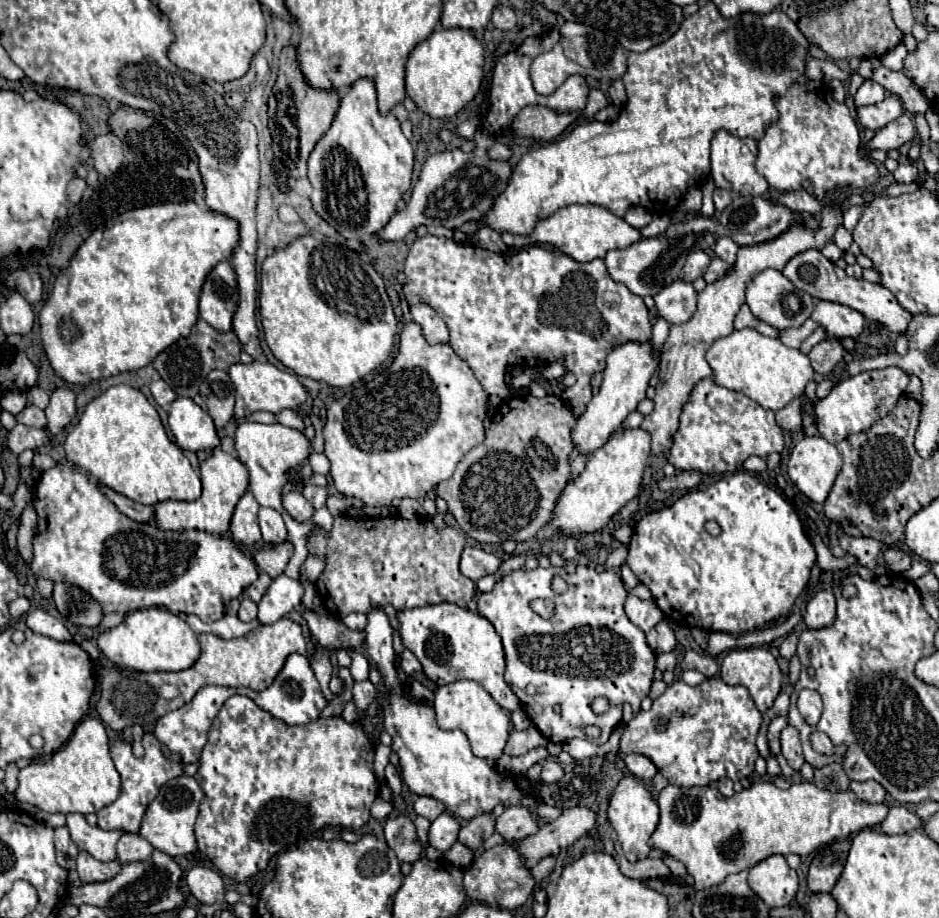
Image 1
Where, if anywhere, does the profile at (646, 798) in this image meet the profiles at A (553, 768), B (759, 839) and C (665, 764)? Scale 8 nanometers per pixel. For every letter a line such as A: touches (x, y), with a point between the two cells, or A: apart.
A: apart
B: touches (657, 824)
C: apart

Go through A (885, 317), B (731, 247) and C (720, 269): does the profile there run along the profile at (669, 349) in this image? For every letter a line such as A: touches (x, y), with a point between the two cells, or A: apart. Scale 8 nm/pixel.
A: touches (800, 252)
B: touches (735, 255)
C: touches (721, 276)

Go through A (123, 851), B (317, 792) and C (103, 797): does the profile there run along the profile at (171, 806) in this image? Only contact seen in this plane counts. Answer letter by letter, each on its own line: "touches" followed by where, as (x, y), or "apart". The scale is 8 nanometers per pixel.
A: touches (146, 840)
B: touches (198, 811)
C: apart

